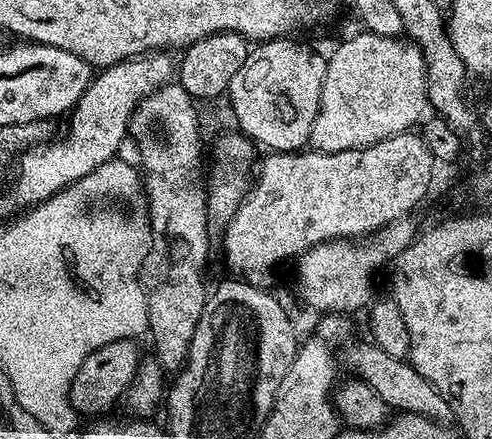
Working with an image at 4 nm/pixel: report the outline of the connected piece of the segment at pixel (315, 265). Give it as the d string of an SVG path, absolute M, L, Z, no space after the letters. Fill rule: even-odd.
M409 217L399 218L397 222L389 222L384 229L375 230L365 240L322 242L299 254L296 259L299 296L314 310L330 310L326 312L342 315L348 310L358 310L362 305L363 309L372 298L370 281L374 273L385 262L386 265L393 263L400 252L404 252L404 248L414 241L416 229L410 221Z

